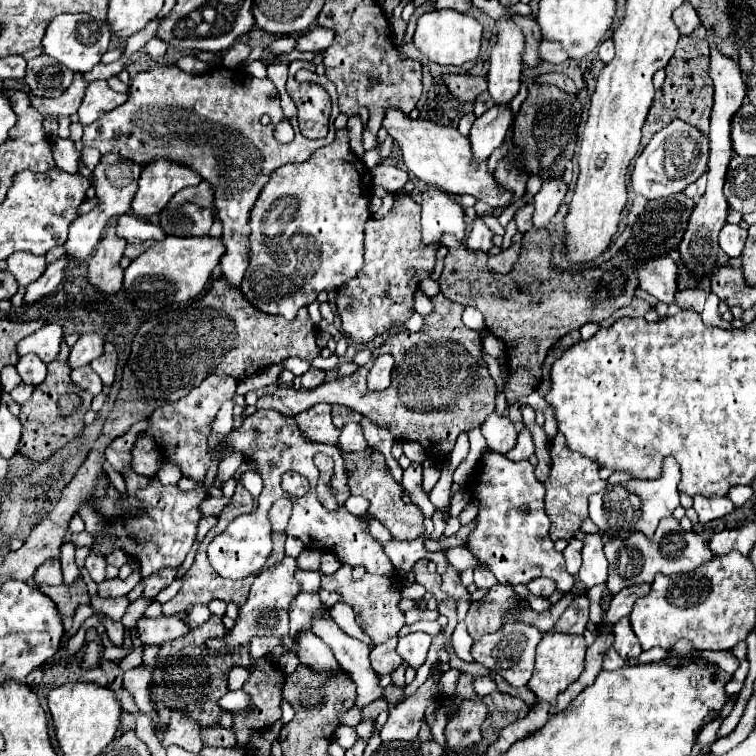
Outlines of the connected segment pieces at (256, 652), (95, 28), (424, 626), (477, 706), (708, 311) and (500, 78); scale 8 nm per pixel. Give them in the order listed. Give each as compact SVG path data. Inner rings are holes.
M255 637L255 639L251 639L251 657L267 655L277 645L279 645L279 639L275 639L275 637Z
M63 13L57 15L43 37L43 51L69 67L71 71L91 71L103 57L103 53L109 49L109 39L111 39L111 27L107 21L95 19L85 13Z
M420 620L412 625L404 625L403 629L399 631L399 637L401 637L401 635L407 635L407 633L413 633L419 630L423 630L431 637L435 637L441 631L441 629L441 626L436 621Z
M479 701L463 703L461 711L455 713L445 727L445 737L447 737L449 749L457 751L457 749L465 749L465 747L479 743L481 741L479 727L481 727L485 715L487 715L487 709L483 703L479 703Z
M712 292L709 293L705 302L703 313L701 313L702 320L707 326L731 329L731 323L723 320L718 312L719 302L720 299L715 294Z
M509 17L495 21L497 43L489 55L489 93L495 103L509 103L521 87L521 69L523 69L523 47L525 37L519 31L517 23Z

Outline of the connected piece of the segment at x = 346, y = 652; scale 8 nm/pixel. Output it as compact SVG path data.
M321 603L321 613L319 613L319 615L313 615L311 631L313 631L317 637L321 637L321 639L331 647L335 659L339 659L341 667L351 675L351 679L353 679L355 685L357 685L357 703L355 703L355 705L357 705L357 707L365 707L365 705L369 705L369 703L373 703L373 701L377 701L377 699L381 697L379 675L373 671L371 663L369 663L369 651L371 651L371 649L369 649L365 643L361 643L359 639L353 639L353 637L349 637L345 631L341 631L341 629L335 625L335 621L331 619L329 609L331 609L329 605Z

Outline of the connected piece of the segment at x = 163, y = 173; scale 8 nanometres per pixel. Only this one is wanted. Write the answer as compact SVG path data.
M157 157L143 167L131 209L137 217L149 219L151 215L157 215L177 191L189 185L199 185L201 181L199 173L191 167L173 163L167 157Z

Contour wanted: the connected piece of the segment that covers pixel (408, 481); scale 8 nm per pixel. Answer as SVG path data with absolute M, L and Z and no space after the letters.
M411 463L405 471L403 471L403 479L401 479L401 485L405 487L405 491L409 493L411 501L423 511L423 515L427 519L433 519L433 513L435 513L435 507L431 505L429 497L423 493L421 489L421 471L423 467L419 463Z

